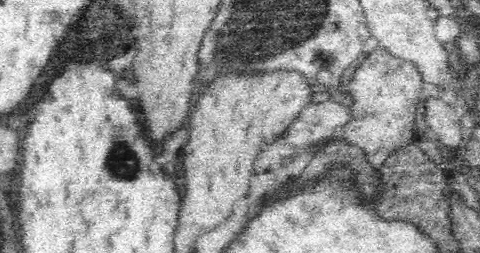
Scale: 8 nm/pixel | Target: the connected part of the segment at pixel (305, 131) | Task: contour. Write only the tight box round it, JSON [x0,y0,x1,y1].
[284,100,353,149]

